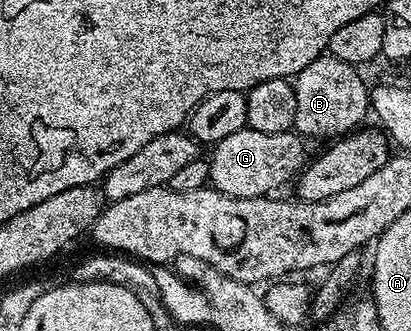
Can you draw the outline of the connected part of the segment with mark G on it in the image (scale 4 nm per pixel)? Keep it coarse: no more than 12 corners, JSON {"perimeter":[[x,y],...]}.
{"perimeter":[[249,127],[210,153],[210,187],[274,193],[304,167],[304,137]]}

